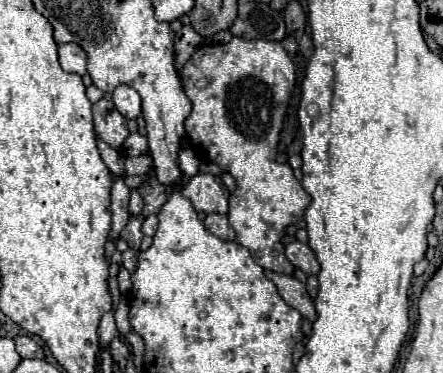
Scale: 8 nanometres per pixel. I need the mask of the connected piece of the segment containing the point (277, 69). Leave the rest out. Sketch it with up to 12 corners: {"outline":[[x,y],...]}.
{"outline":[[279,41],[201,45],[181,69],[201,161],[263,269],[309,195],[275,155],[295,87]]}

